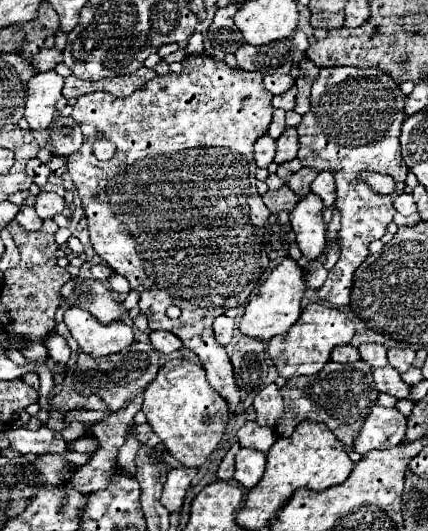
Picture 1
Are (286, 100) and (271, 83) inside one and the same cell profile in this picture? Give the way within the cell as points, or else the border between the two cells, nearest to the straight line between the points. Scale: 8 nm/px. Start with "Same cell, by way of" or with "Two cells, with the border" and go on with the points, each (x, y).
Two cells, with the border (274, 96), (284, 93), (285, 91), (288, 91), (295, 84)

